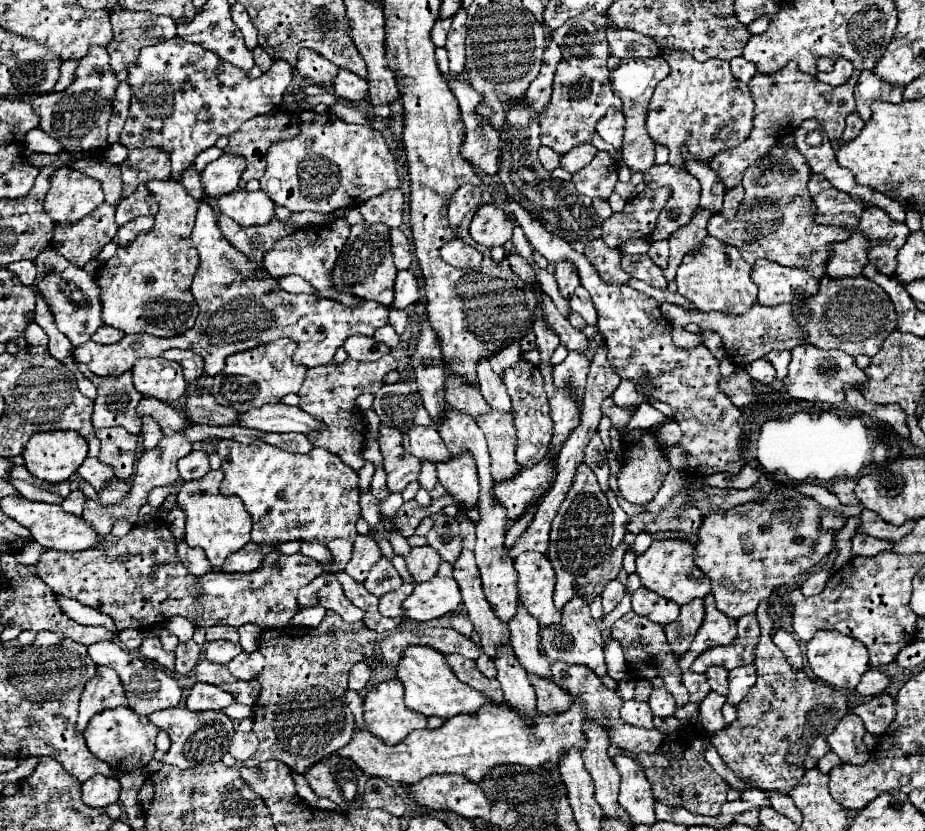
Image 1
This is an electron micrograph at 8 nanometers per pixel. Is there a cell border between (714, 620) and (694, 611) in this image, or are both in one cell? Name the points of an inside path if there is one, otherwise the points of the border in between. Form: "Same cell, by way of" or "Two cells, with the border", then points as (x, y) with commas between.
Two cells, with the border (678, 658), (686, 653), (689, 644), (692, 644), (698, 629), (700, 629), (704, 622), (705, 603), (703, 598)

